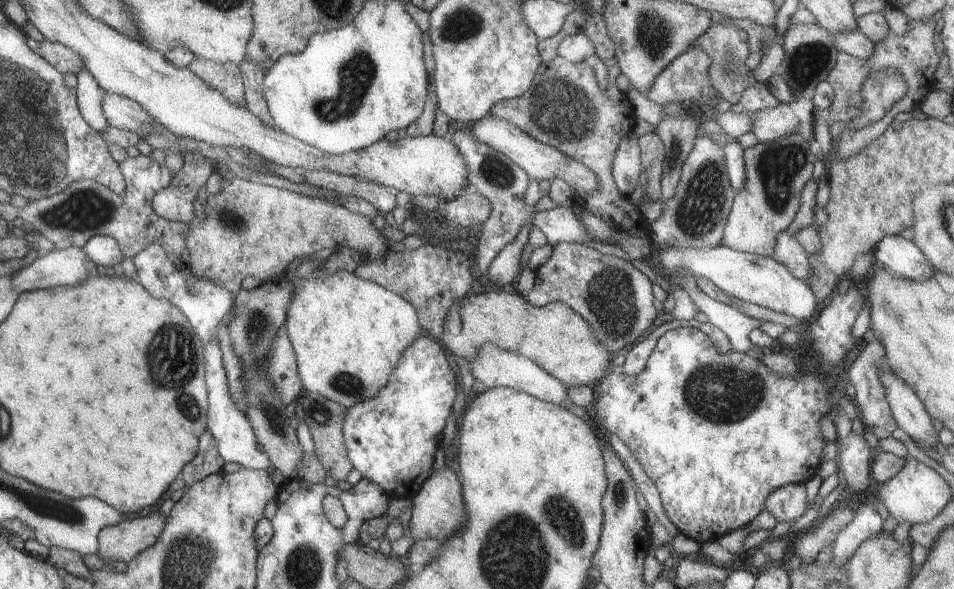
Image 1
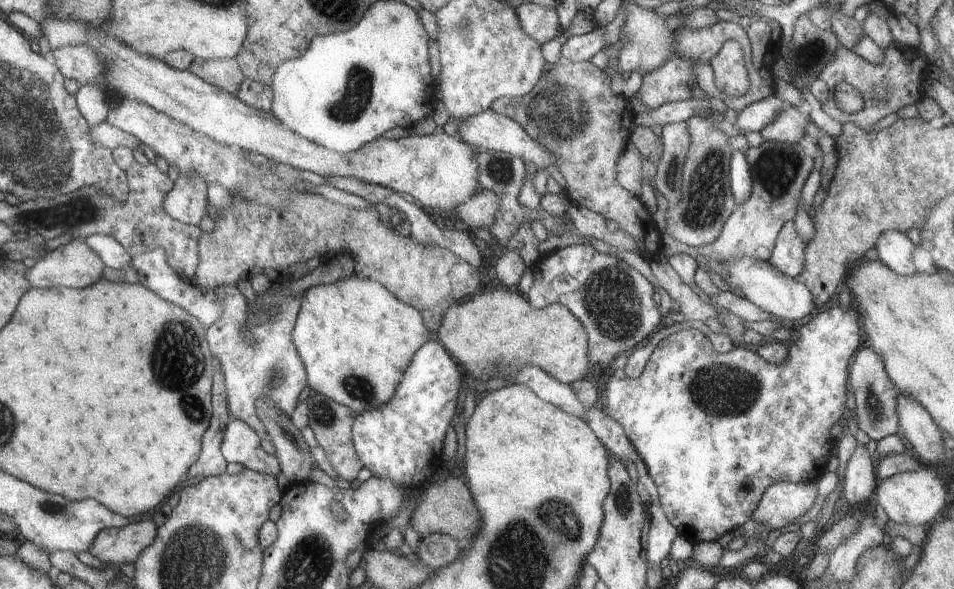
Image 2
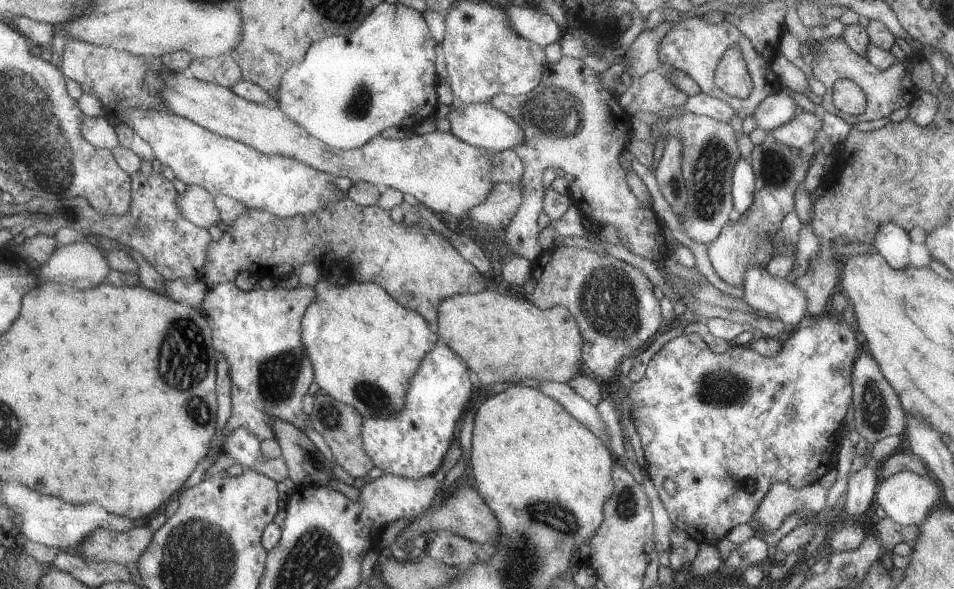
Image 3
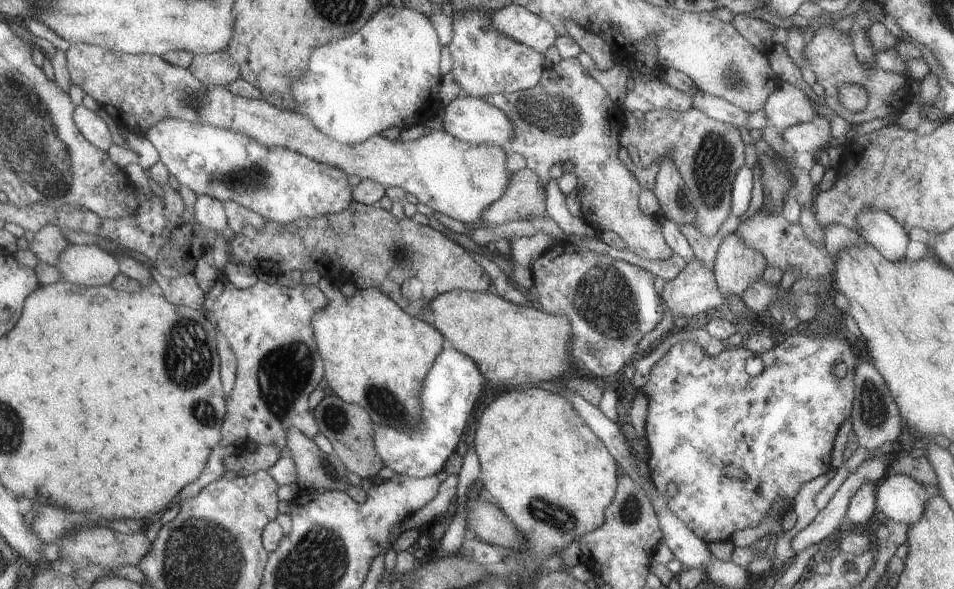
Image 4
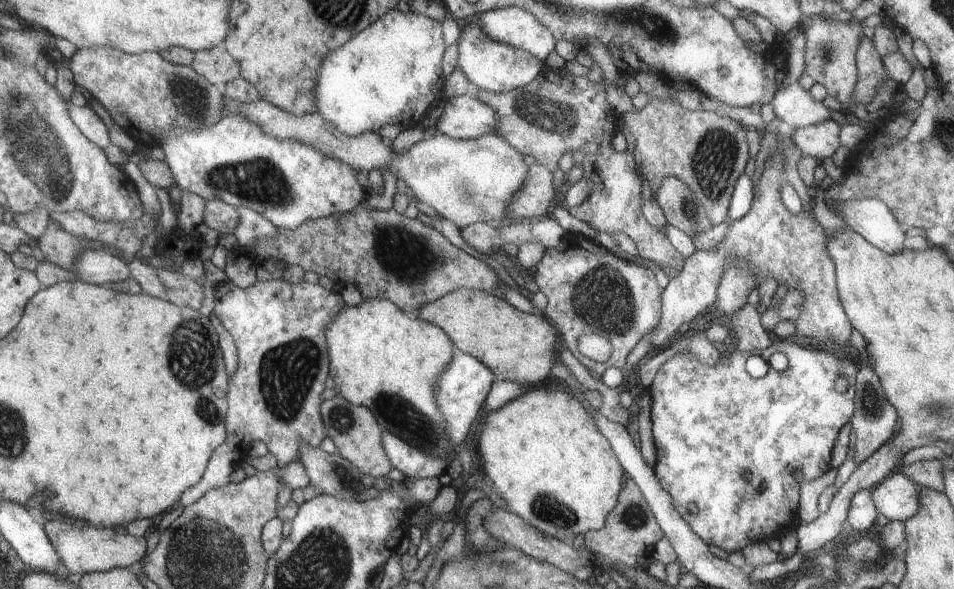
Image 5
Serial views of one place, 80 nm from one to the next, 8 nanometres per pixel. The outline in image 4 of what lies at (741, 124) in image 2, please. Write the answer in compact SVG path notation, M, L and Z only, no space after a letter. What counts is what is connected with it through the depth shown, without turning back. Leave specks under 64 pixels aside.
M782 82L781 86L769 96L764 106L768 124L779 127L791 127L809 123L816 112L815 103L808 95L791 82Z

